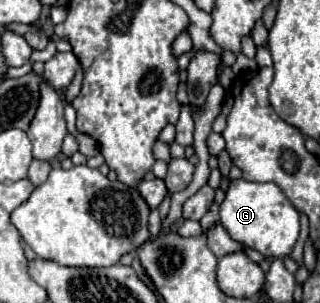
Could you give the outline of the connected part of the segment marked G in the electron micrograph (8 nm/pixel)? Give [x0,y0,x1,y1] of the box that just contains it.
[219,181,299,257]

